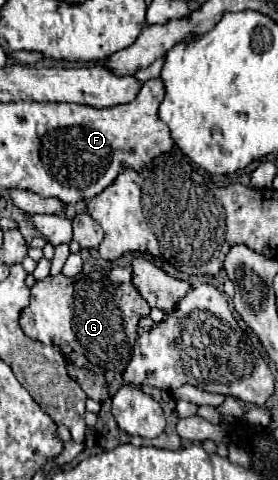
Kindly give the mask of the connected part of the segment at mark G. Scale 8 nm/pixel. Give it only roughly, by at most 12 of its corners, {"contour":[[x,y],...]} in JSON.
{"contour":[[132,283],[32,287],[30,339],[122,371],[150,305]]}

